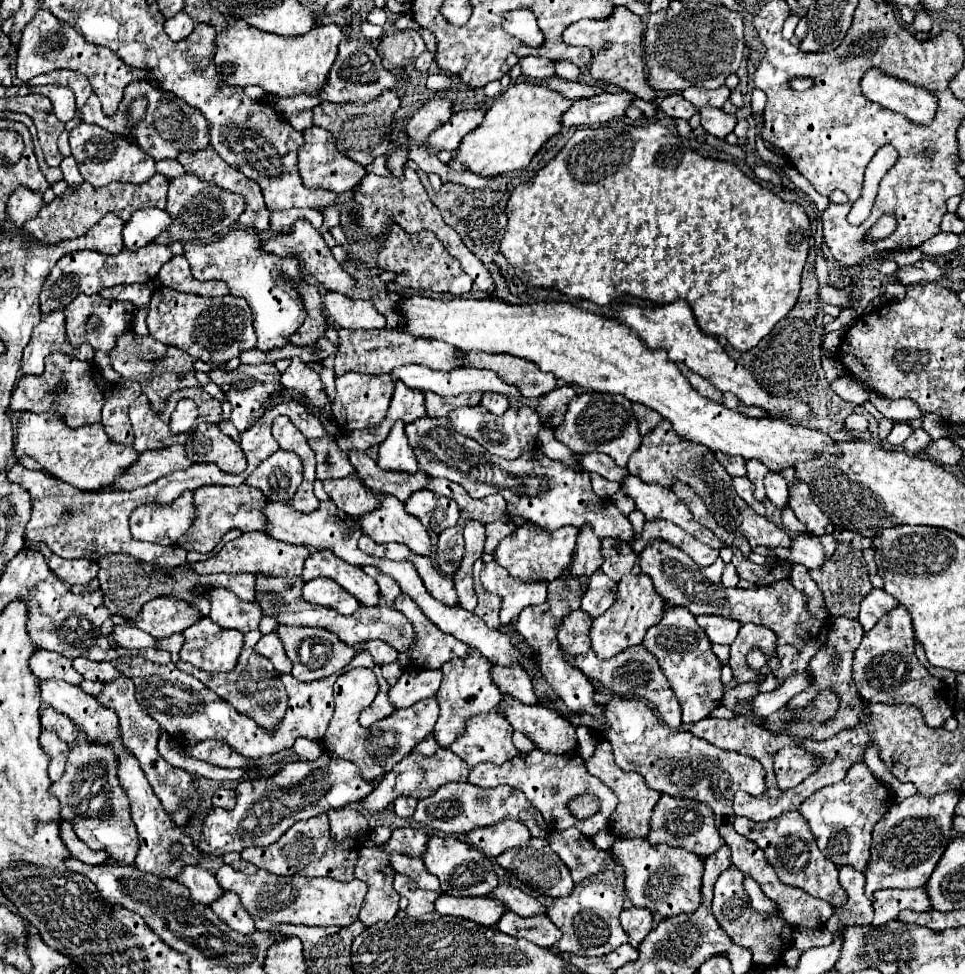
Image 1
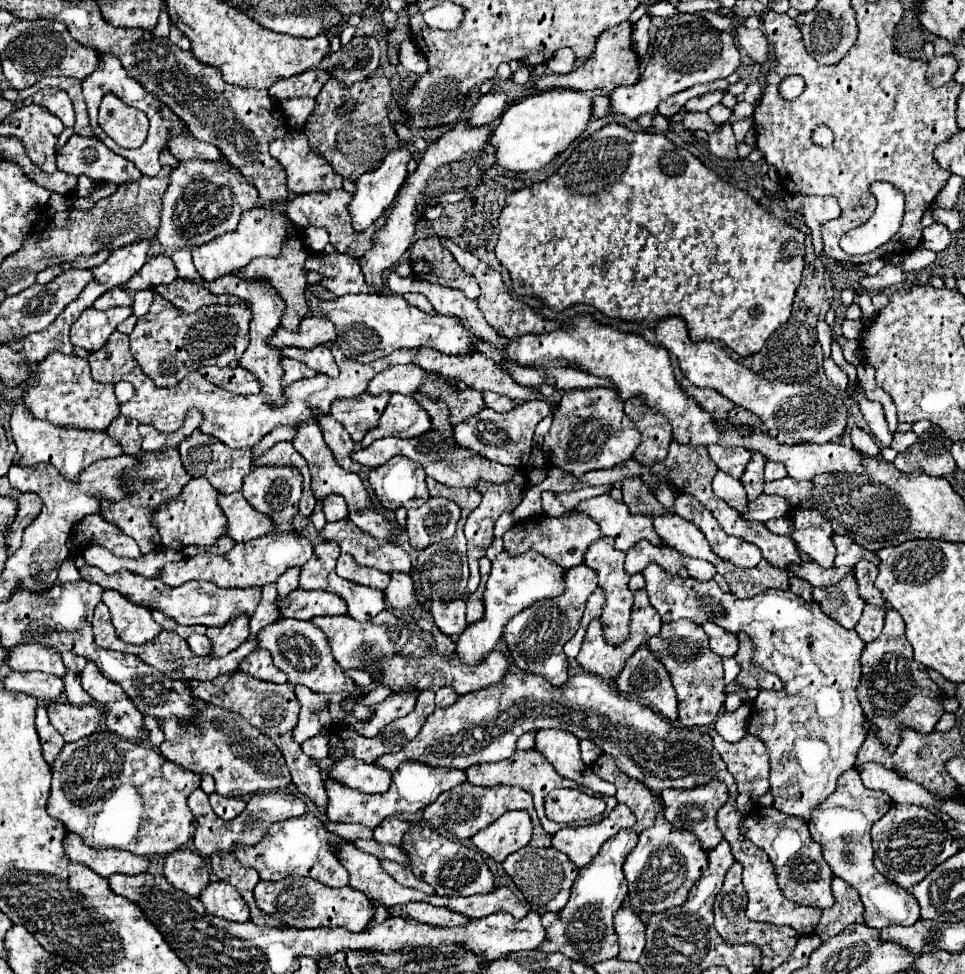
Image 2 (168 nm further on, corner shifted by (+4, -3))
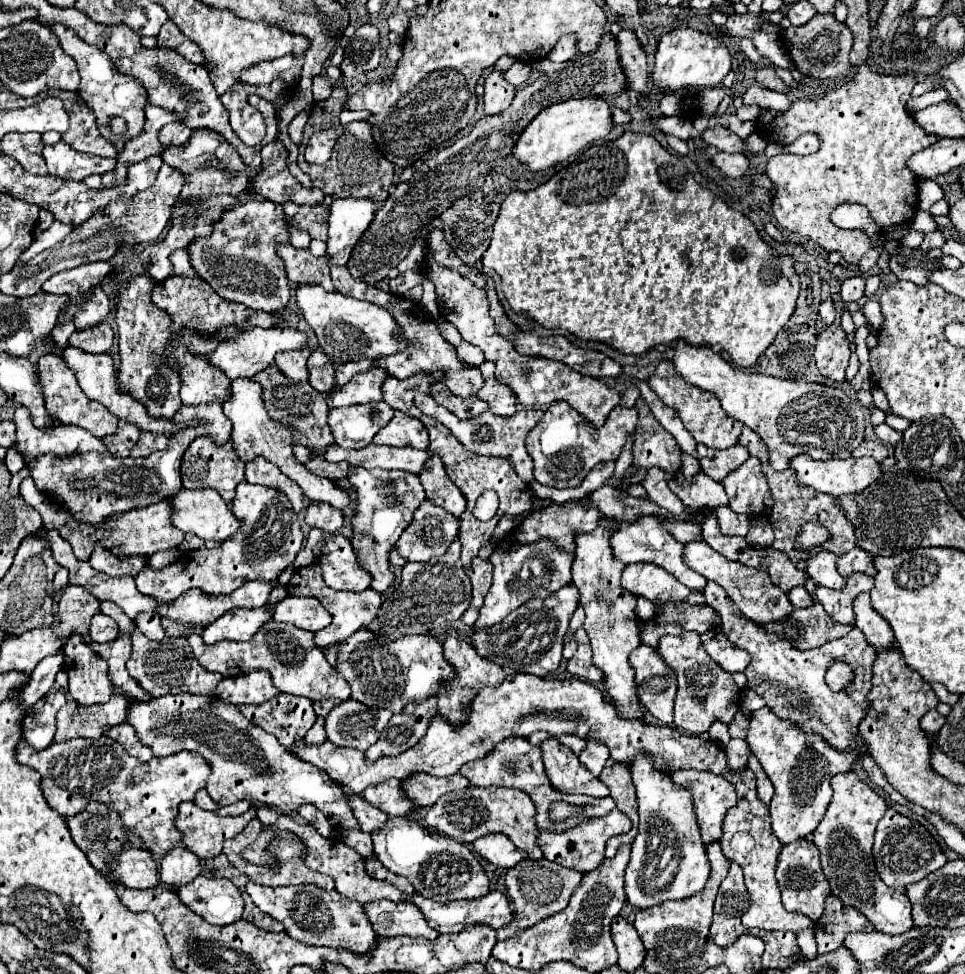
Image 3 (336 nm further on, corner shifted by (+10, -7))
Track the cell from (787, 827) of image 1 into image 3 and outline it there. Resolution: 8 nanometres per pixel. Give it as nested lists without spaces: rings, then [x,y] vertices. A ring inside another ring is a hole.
[[[799,838],[791,844],[783,844],[777,860],[777,882],[779,882],[783,906],[789,912],[801,912],[817,922],[817,918],[823,914],[823,902],[829,894],[829,882],[823,876],[819,864],[819,850],[811,840]]]

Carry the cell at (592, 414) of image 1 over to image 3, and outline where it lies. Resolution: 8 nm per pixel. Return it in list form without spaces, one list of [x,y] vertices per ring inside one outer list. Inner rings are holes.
[[[553,402],[539,424],[529,432],[527,452],[535,464],[535,480],[553,488],[575,488],[593,466],[617,460],[625,442],[637,426],[635,408],[613,408],[603,426],[593,426],[575,408],[565,402]]]

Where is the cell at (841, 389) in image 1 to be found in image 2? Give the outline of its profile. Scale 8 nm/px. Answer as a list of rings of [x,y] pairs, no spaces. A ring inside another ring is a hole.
[[[825,358],[825,360],[823,360],[823,368],[825,368],[827,378],[829,378],[837,388],[841,388],[841,390],[847,388],[849,378],[847,378],[847,374],[833,362],[833,358]]]

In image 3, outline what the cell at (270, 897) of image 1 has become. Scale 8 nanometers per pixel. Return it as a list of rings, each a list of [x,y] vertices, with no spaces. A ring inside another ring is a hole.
[[[249,882],[247,894],[251,896],[251,900],[261,912],[279,920],[285,926],[285,932],[303,944],[349,948],[351,952],[359,952],[359,954],[367,952],[375,944],[377,934],[369,924],[365,908],[361,904],[353,904],[345,900],[345,896],[341,896],[335,890],[327,892],[313,884],[269,888],[269,886],[259,886]]]

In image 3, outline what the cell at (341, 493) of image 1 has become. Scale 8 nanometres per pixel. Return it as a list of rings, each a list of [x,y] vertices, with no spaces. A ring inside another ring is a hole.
[[[313,502],[305,512],[305,522],[311,528],[321,528],[323,532],[337,532],[343,526],[343,514],[329,504]]]

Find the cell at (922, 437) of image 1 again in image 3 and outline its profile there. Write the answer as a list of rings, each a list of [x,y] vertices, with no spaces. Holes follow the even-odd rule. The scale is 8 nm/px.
[[[887,424],[877,426],[877,428],[875,428],[875,434],[877,434],[877,438],[879,438],[881,442],[885,442],[885,444],[889,444],[889,446],[895,446],[895,444],[901,440],[901,432],[893,430],[893,428],[887,426]]]

